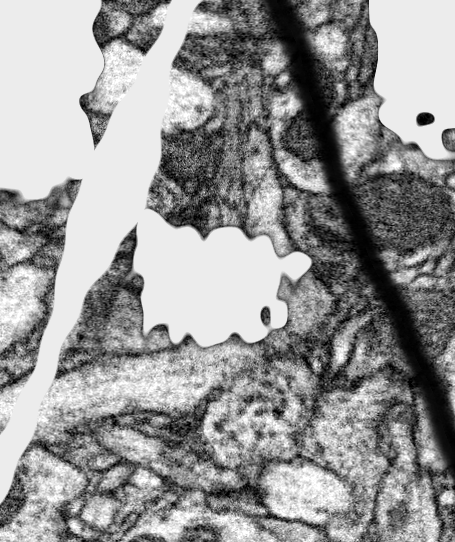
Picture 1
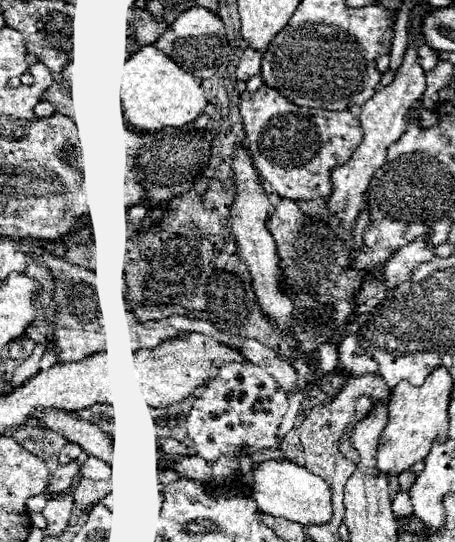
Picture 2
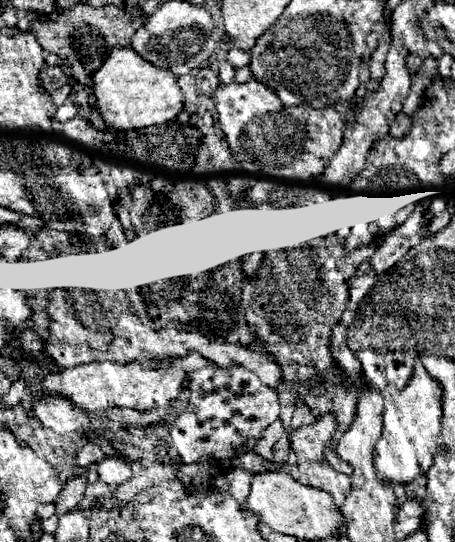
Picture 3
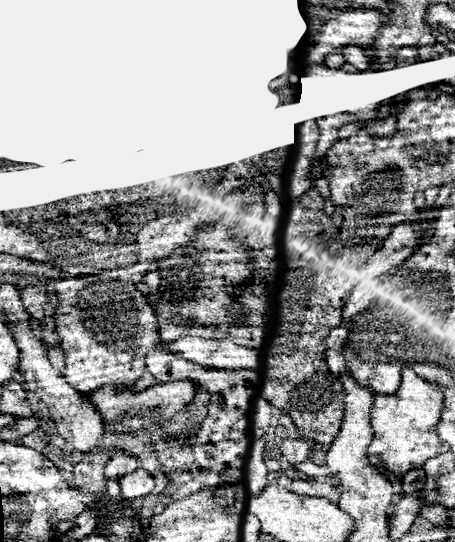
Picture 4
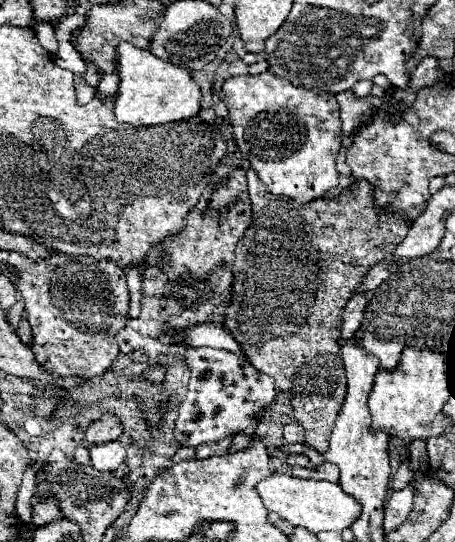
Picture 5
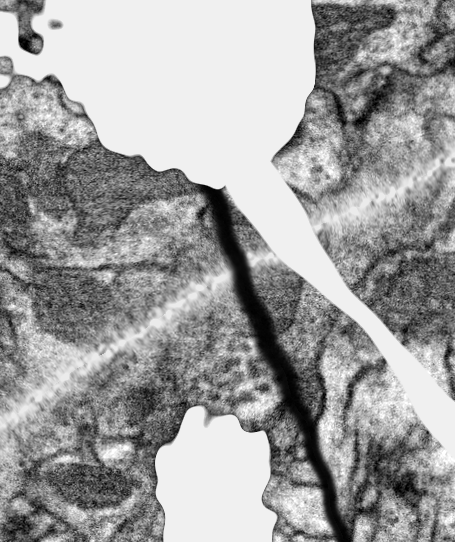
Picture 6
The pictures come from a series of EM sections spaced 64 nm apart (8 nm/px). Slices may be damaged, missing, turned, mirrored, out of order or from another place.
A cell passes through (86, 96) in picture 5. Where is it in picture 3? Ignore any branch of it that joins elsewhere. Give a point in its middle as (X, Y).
(67, 111)

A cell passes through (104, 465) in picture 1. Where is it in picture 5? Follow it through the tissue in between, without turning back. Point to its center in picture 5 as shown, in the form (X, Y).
(108, 429)

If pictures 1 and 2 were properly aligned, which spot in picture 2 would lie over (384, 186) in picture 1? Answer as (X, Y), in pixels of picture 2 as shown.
(400, 164)

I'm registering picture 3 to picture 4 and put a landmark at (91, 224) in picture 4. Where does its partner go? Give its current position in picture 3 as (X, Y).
(68, 170)

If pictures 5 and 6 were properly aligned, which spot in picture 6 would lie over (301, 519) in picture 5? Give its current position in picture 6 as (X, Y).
(303, 526)

